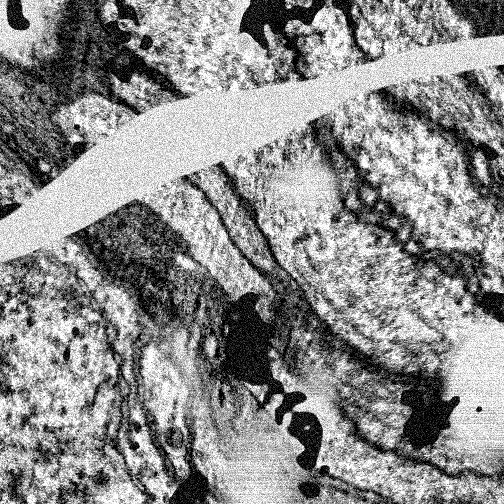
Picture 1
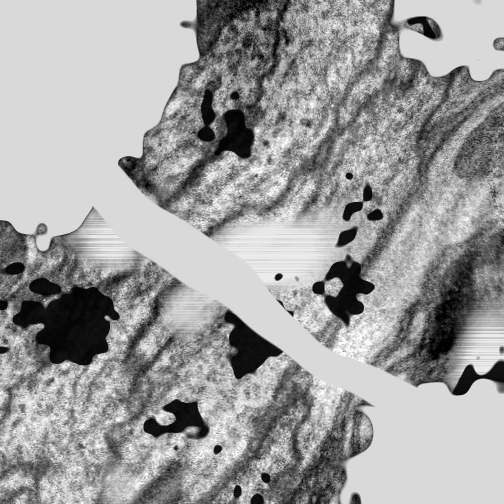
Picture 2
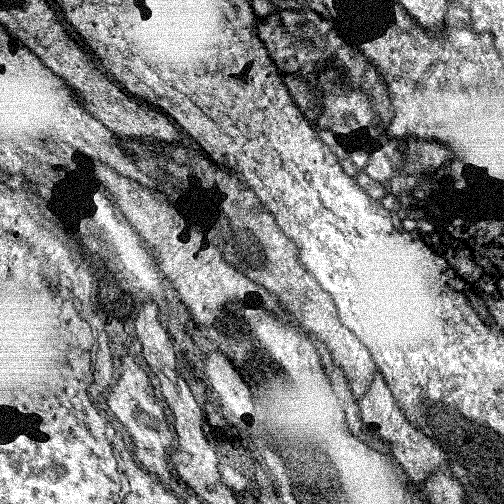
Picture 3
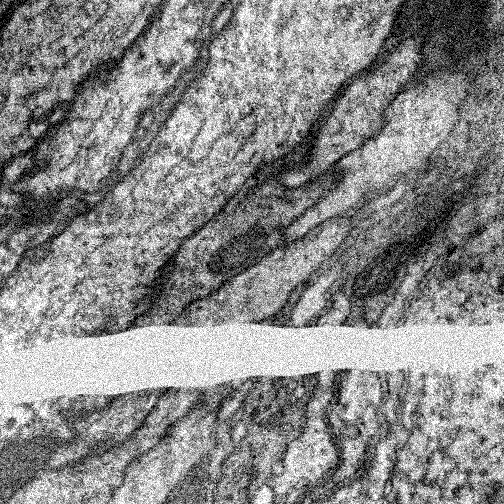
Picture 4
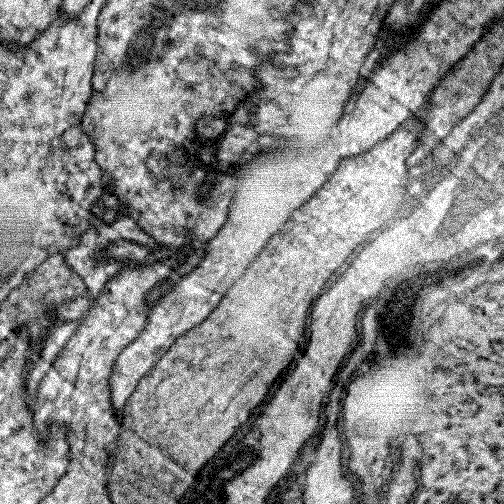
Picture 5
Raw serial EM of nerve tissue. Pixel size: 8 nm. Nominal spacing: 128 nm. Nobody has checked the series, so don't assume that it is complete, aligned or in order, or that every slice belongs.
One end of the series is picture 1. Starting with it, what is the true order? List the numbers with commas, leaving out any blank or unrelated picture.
1, 4, 3, 5, 2

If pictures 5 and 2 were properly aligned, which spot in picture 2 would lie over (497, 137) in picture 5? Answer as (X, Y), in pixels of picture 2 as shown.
(491, 125)

